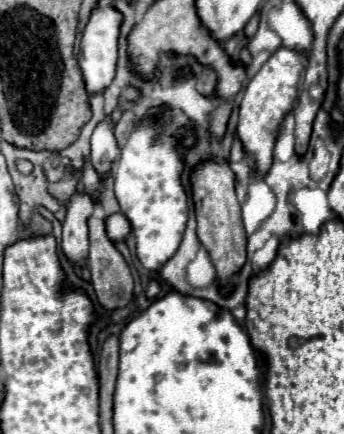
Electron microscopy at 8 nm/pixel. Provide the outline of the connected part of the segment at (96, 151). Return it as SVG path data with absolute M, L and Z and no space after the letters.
M106 116L94 130L92 134L92 166L96 168L98 174L108 176L108 172L114 168L114 162L118 158L118 142L114 138L112 130L112 120Z

